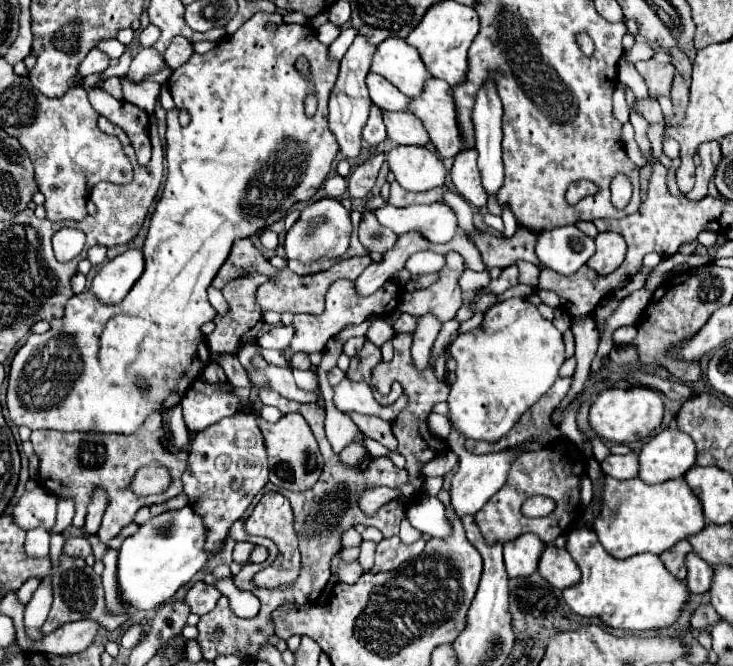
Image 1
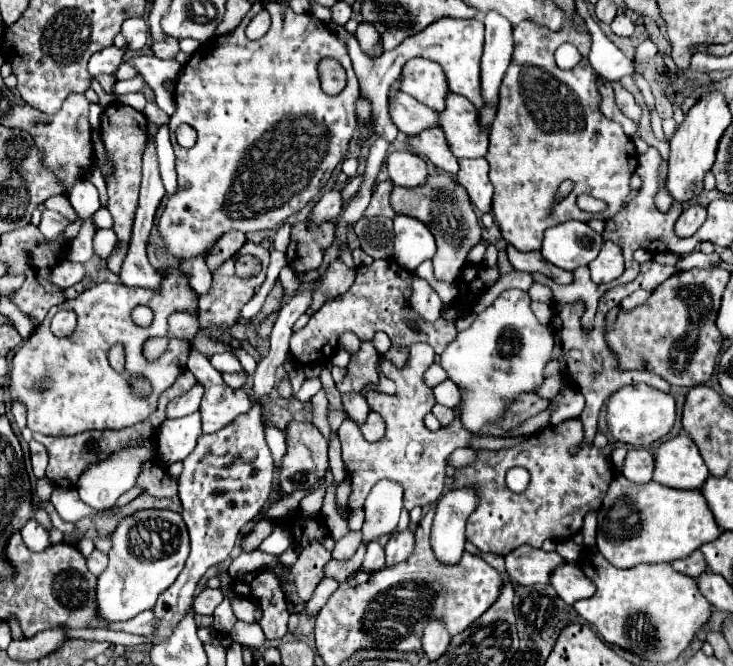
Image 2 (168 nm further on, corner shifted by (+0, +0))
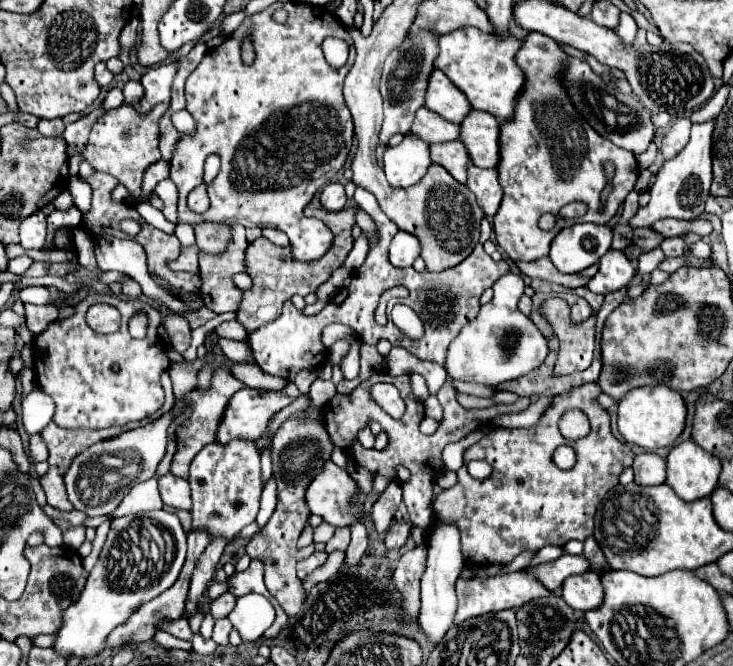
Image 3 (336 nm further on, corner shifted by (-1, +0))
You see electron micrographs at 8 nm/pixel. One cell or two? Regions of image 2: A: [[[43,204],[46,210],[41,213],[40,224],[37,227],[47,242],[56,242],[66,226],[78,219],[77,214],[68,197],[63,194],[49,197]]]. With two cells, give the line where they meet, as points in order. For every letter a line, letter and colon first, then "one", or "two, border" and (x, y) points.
A: two, border (46, 210), (56, 210), (69, 222)

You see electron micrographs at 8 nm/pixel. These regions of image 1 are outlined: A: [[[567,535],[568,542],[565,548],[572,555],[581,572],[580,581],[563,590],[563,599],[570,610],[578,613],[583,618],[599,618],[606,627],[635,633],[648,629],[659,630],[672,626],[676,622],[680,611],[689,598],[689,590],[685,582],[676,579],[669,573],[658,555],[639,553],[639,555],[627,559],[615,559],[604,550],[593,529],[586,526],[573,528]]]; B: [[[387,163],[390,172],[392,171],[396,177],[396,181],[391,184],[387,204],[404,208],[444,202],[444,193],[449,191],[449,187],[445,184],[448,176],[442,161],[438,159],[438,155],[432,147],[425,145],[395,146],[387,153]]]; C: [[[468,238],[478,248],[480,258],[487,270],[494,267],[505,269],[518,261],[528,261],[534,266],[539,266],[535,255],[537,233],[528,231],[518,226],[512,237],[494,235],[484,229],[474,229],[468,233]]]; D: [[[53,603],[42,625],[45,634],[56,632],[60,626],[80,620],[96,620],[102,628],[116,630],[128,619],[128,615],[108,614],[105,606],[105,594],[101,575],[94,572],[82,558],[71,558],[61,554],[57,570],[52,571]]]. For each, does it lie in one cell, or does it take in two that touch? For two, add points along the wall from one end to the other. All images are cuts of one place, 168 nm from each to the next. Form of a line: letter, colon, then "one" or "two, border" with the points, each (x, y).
A: one
B: two, border (396, 181), (405, 189), (411, 191), (423, 191), (445, 184)
C: one
D: one

